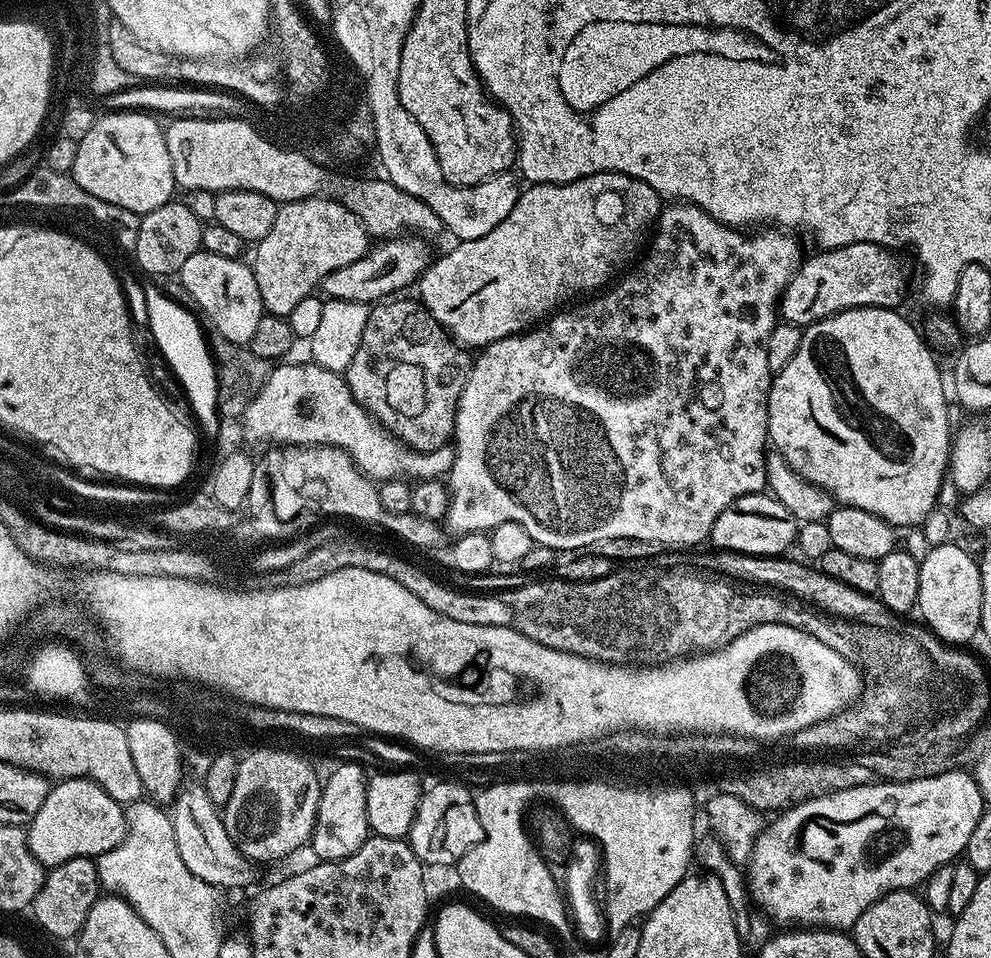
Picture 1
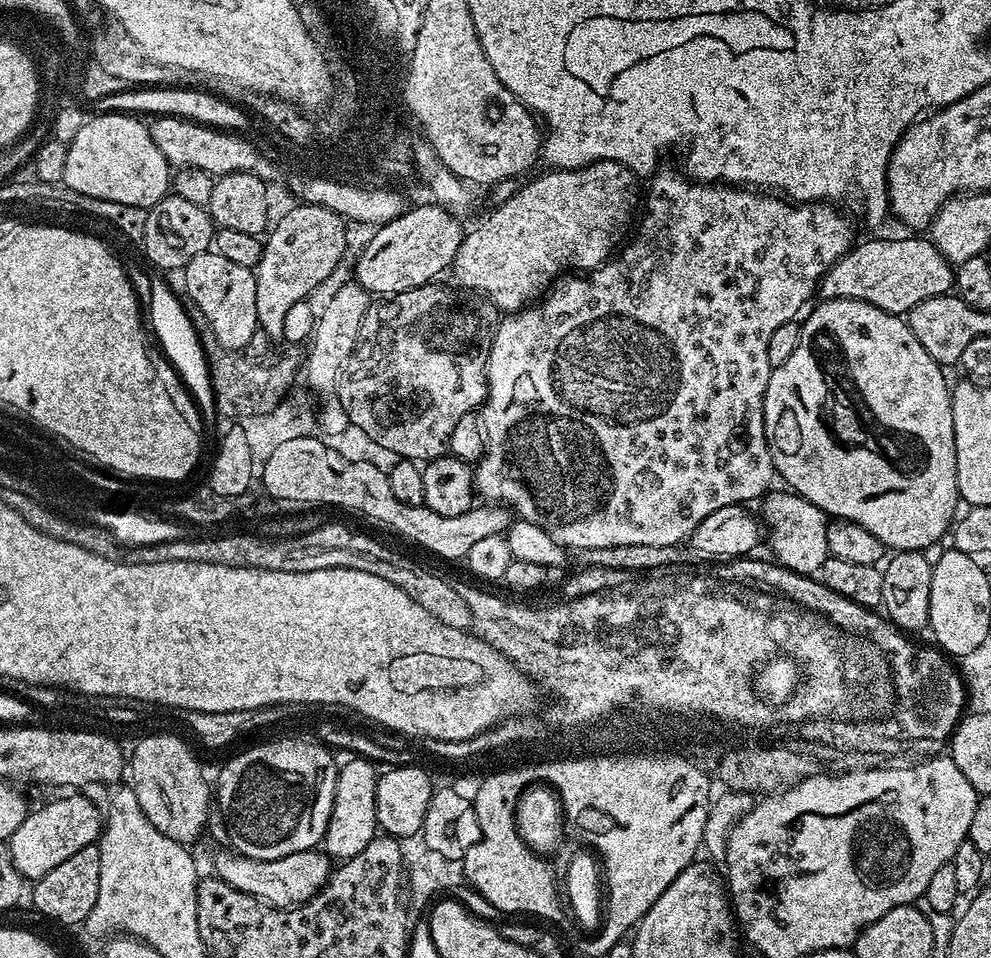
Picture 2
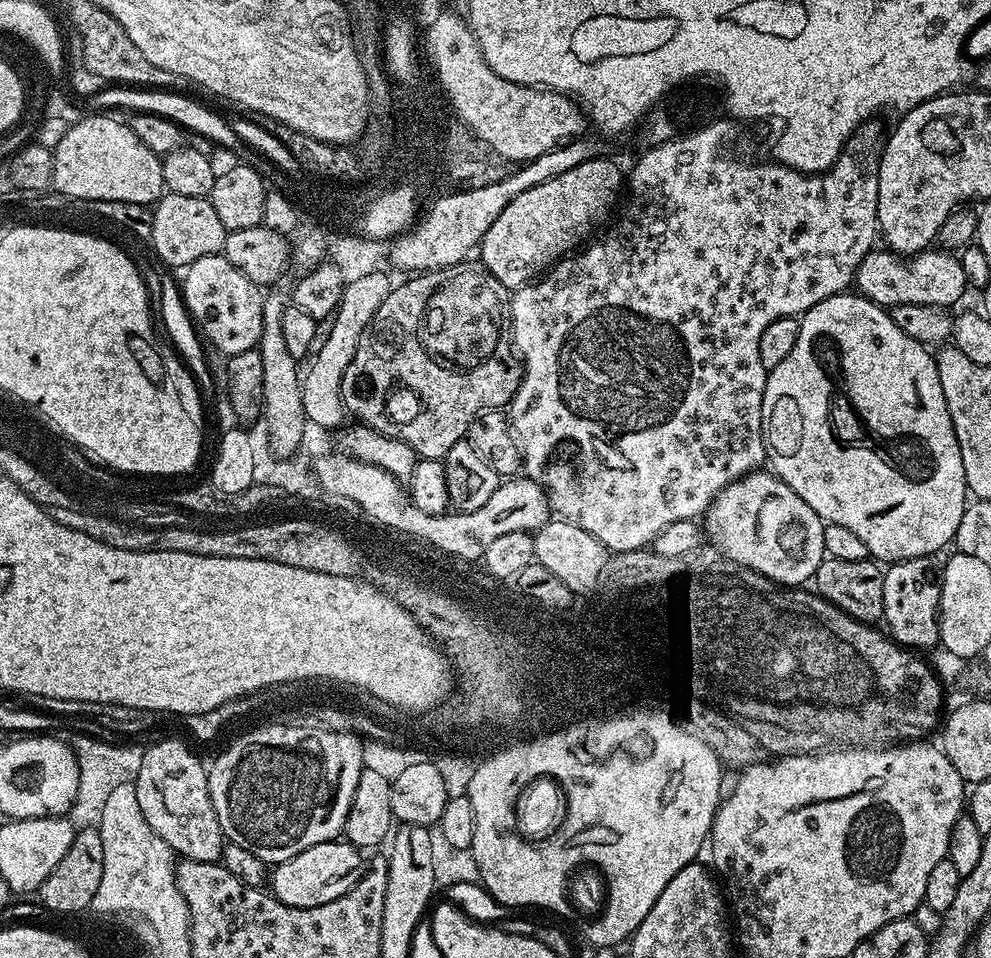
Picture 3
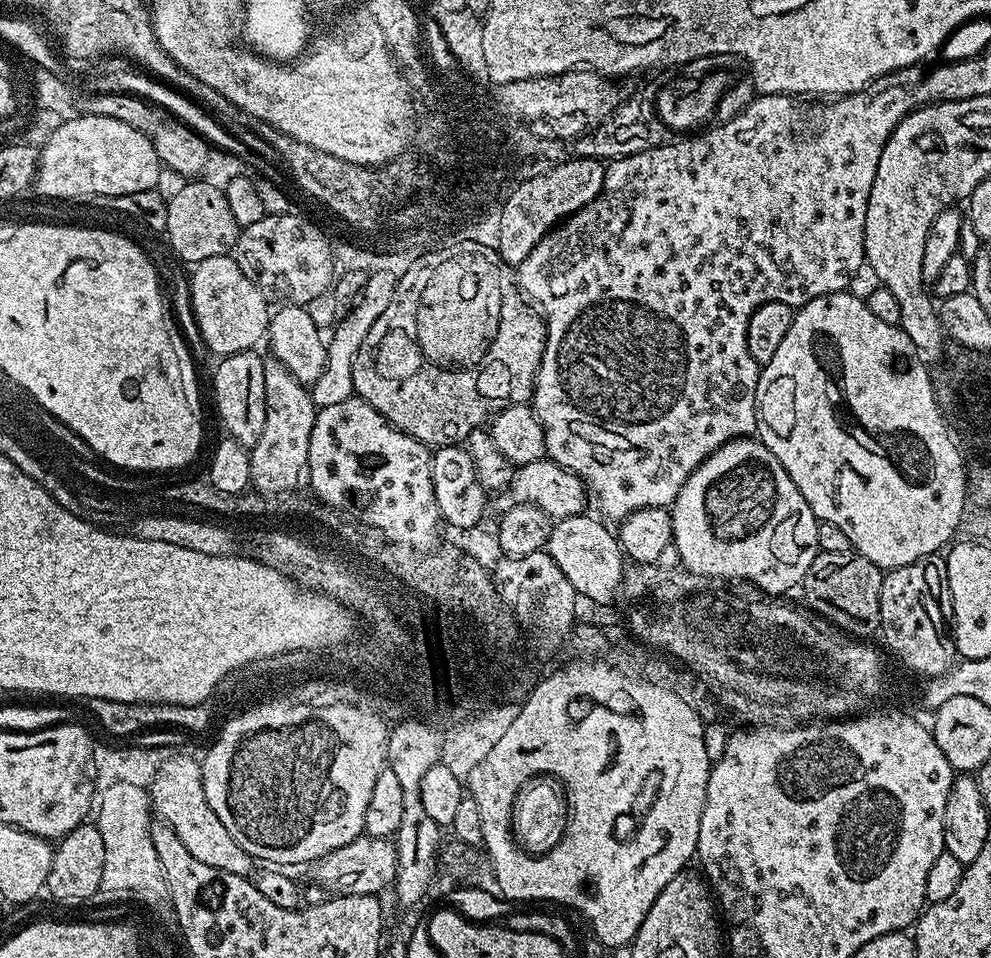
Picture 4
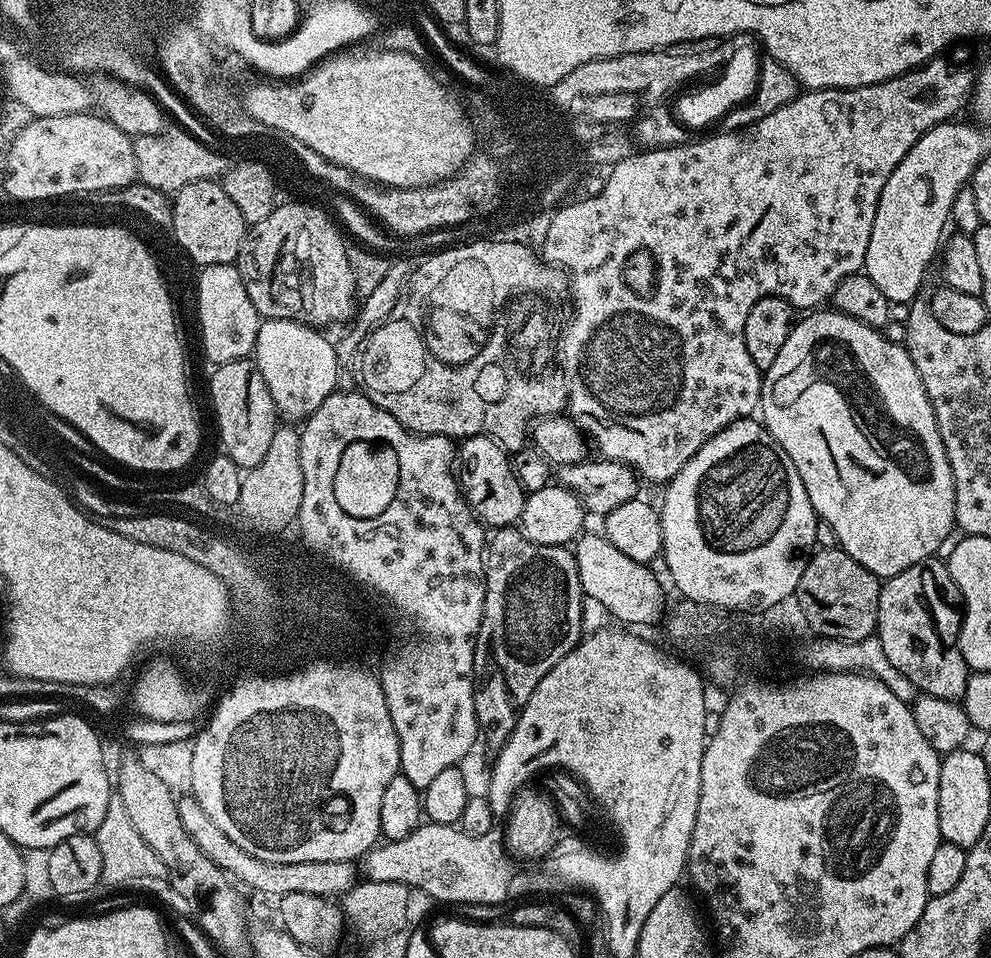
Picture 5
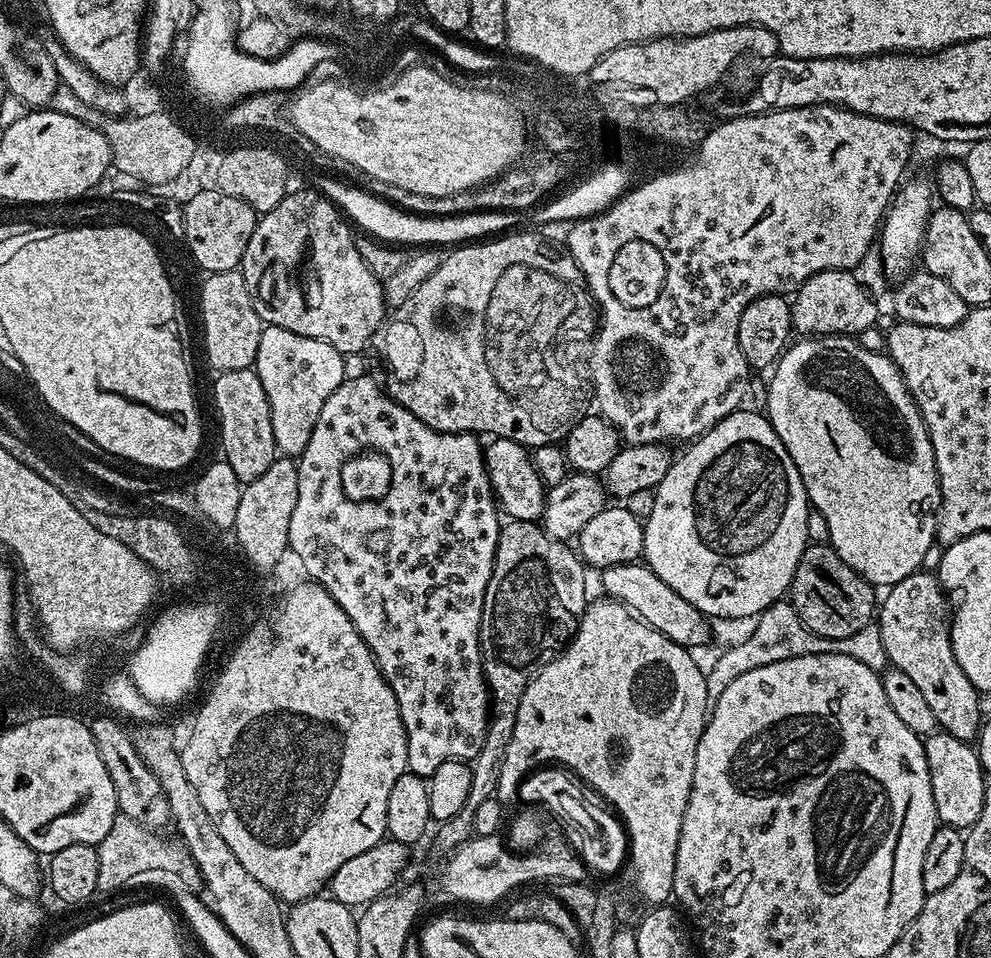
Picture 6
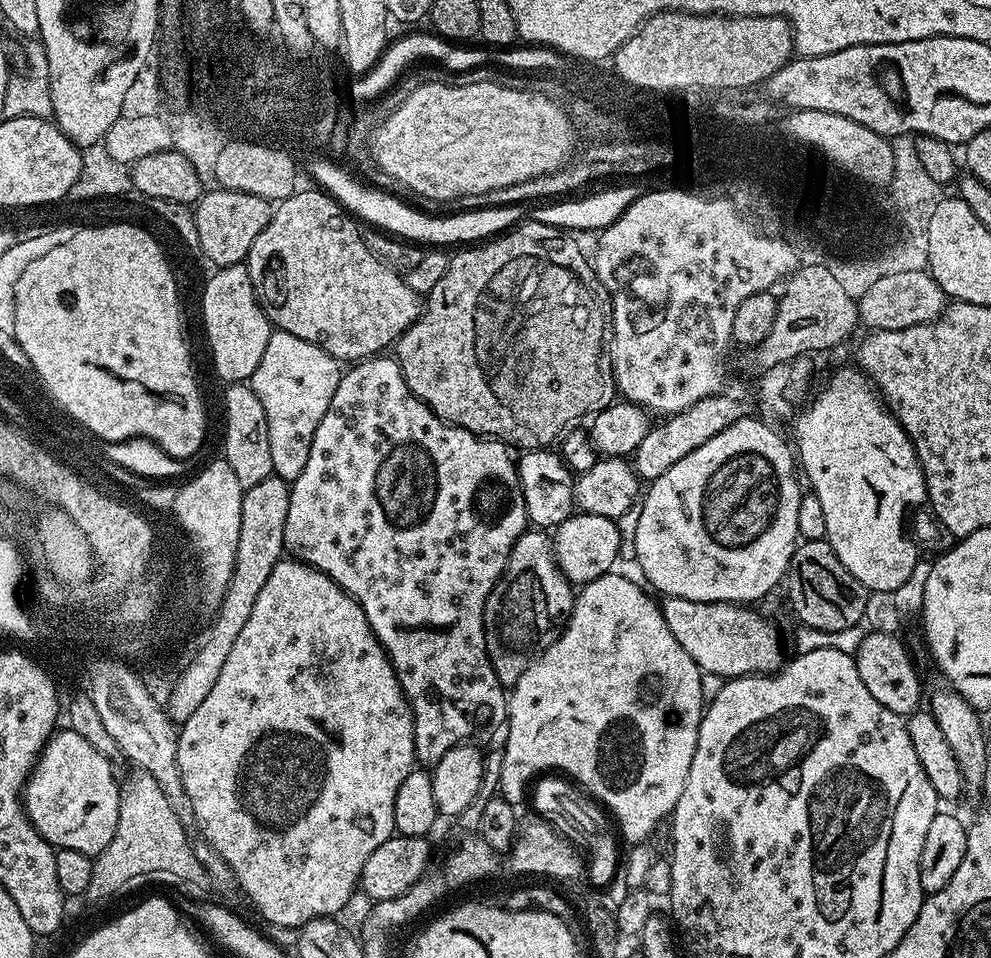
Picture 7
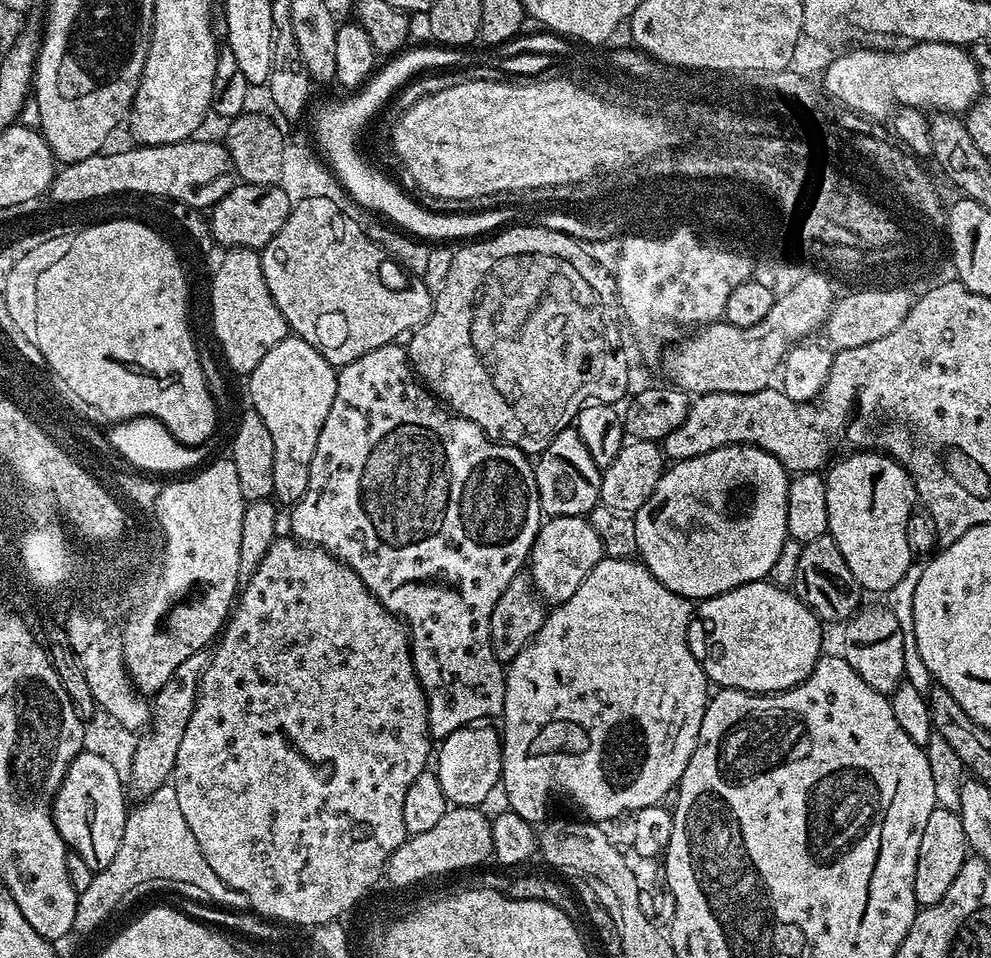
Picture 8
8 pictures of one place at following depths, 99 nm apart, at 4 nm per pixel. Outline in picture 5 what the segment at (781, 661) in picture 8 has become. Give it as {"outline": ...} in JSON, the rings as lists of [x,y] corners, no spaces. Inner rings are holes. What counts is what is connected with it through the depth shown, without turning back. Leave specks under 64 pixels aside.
{"outline":[[[602,534],[581,535],[575,541],[574,555],[585,597],[589,601],[597,600],[616,619],[613,621],[624,626],[661,623],[666,612],[664,592],[660,589],[659,578],[651,572],[653,569],[649,565],[626,558],[626,554],[622,554],[622,550],[618,550],[618,546],[611,544]]]}

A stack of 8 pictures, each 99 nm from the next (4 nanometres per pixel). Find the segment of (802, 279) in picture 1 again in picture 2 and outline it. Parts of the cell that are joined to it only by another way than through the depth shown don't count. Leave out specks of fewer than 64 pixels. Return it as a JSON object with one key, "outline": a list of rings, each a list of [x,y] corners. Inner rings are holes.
{"outline":[[[904,234],[901,240],[868,240],[865,244],[857,243],[853,248],[850,249],[846,255],[843,256],[838,262],[834,262],[834,266],[830,266],[830,270],[826,270],[826,274],[820,279],[820,286],[818,289],[819,295],[824,300],[861,300],[866,302],[870,306],[874,306],[878,310],[883,312],[891,312],[893,314],[907,314],[914,305],[918,302],[922,302],[926,298],[934,298],[935,296],[947,296],[953,291],[954,288],[954,268],[953,265],[948,263],[948,260],[938,249],[935,244],[932,243],[931,239],[924,238],[919,240],[919,235],[916,234]]]}

